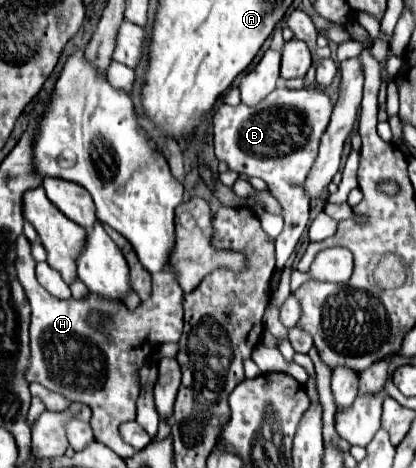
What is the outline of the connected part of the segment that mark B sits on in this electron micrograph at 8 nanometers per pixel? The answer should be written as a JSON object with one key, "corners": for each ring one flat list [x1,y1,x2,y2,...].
{"corners":[[278,86,256,106,228,106,222,104,214,118,214,148,218,160,224,160,230,170,246,176,262,178,270,194,282,206,284,230,276,240,276,268,282,270,286,260,290,258,294,246,298,244,306,224,308,224,308,204,310,198,306,194,306,178,316,160,320,138,330,122,332,100,318,88,302,88,288,90]]}

